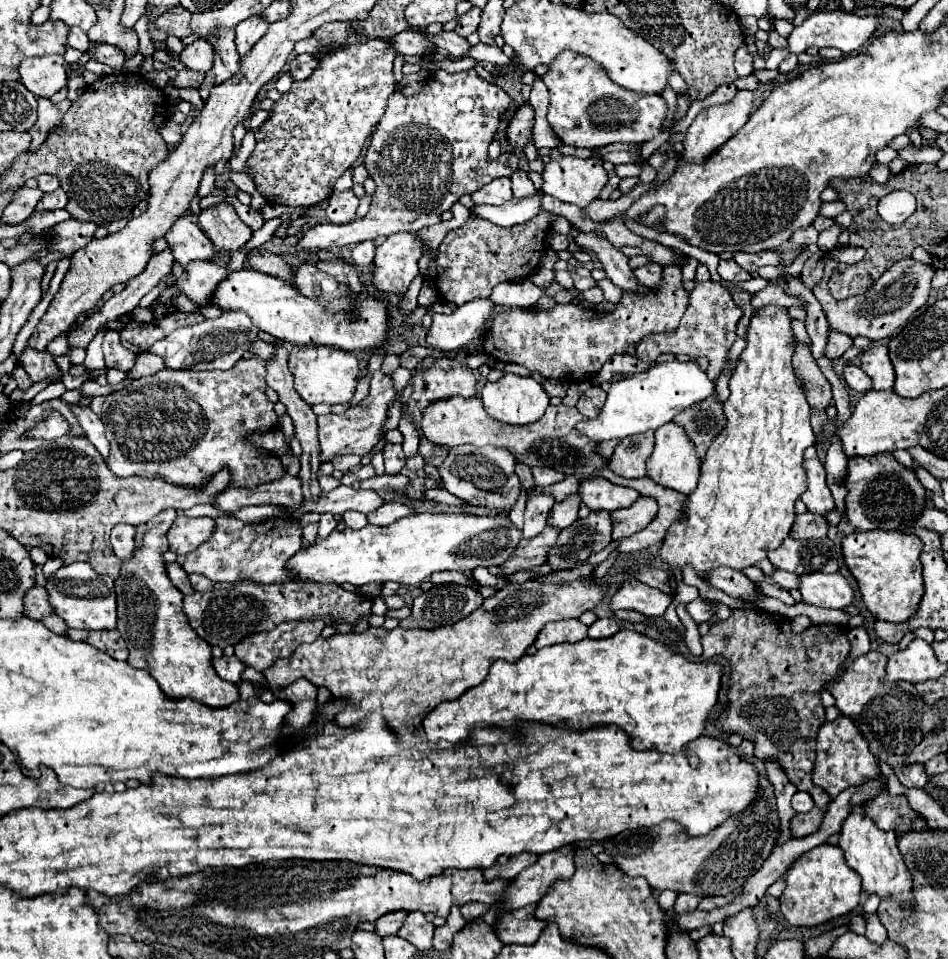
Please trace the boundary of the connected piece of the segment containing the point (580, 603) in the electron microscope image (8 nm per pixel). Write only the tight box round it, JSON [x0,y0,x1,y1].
[264,572,608,746]

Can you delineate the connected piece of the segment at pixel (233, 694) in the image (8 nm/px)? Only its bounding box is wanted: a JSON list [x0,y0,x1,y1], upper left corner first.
[114,510,238,708]

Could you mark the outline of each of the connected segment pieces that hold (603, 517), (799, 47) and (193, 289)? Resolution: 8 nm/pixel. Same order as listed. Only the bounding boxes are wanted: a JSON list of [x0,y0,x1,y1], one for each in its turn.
[[548,510,612,568],[768,10,878,70],[176,262,228,308]]

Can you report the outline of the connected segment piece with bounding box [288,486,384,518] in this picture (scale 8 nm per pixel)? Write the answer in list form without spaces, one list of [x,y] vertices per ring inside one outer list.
[[[338,486],[330,492],[322,492],[322,496],[316,502],[306,502],[302,504],[300,510],[288,510],[294,514],[294,518],[306,514],[306,512],[330,512],[330,514],[344,514],[348,510],[358,510],[362,514],[368,514],[382,506],[384,500],[378,492],[374,490],[355,490],[352,486]]]

